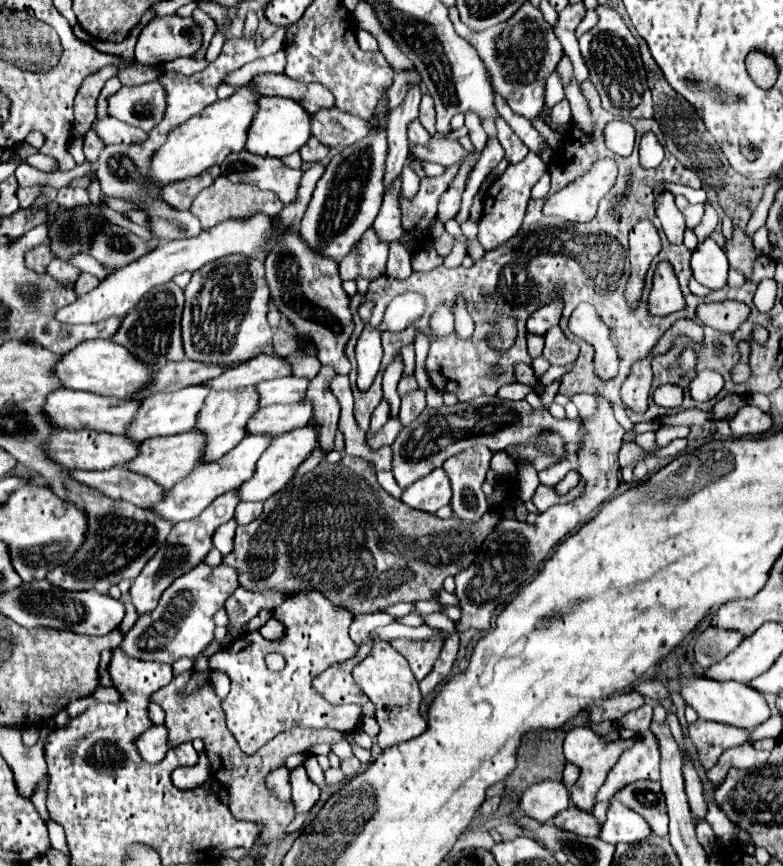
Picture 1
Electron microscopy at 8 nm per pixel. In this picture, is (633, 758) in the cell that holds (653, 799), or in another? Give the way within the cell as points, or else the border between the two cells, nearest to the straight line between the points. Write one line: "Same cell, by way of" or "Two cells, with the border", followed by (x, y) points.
Two cells, with the border (613, 800), (614, 795), (616, 793), (619, 793), (620, 789), (623, 789), (626, 785), (634, 783), (634, 781), (650, 780), (659, 782)

